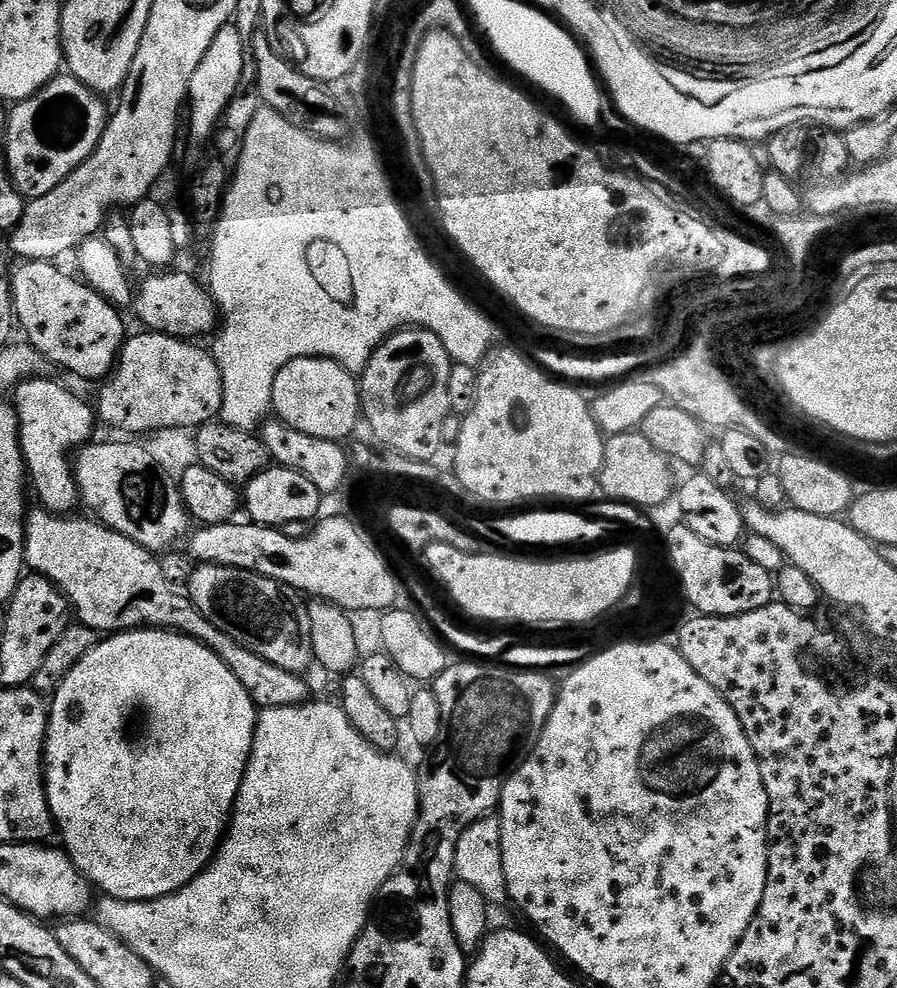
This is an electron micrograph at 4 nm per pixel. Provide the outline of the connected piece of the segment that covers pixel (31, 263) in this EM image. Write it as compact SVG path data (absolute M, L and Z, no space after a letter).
M25 260L11 269L12 311L15 323L24 331L23 339L34 345L57 369L65 368L84 380L100 382L116 366L116 357L124 347L126 331L124 320L120 317L121 309L105 296L98 295L75 275L67 276L55 263L46 260Z

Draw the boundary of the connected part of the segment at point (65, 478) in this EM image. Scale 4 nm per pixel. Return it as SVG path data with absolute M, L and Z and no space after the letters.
M56 378L23 380L14 389L16 420L20 424L20 449L24 455L27 479L36 487L41 505L50 512L68 514L78 504L76 480L72 477L70 457L76 449L83 448L93 439L92 427L98 420L93 409L79 400L68 388L63 388Z

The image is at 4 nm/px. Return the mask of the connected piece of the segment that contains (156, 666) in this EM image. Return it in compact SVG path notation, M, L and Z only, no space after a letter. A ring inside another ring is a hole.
M131 628L129 632L105 635L97 642L86 654L86 658L82 658L82 662L78 662L78 666L74 666L74 670L70 670L70 674L62 678L56 691L51 693L48 736L44 740L44 785L48 791L48 805L58 836L60 832L64 839L63 851L68 853L76 869L87 878L88 883L105 896L138 902L169 896L198 878L198 874L208 867L215 856L232 818L232 808L236 804L244 770L254 746L257 715L255 702L250 694L246 694L246 686L242 686L242 682L234 678L230 666L226 666L226 662L222 662L222 658L218 658L214 650L210 650L193 636L183 636L180 632L170 632L167 628ZM136 712L144 715L144 725L137 736L132 736L132 719Z

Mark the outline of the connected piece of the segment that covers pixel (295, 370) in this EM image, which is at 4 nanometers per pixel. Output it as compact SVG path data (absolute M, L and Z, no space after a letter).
M317 356L298 358L282 366L282 370L278 370L278 378L272 381L272 412L275 419L302 434L310 434L310 438L344 442L344 439L355 430L356 423L361 423L362 388L357 377L346 371L338 362L323 360Z

